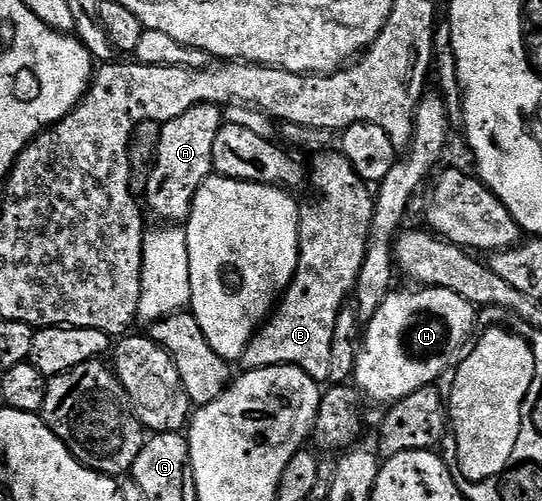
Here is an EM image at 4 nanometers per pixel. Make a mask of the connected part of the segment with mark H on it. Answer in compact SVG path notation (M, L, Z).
M425 286L414 290L418 292L398 291L391 291L390 297L382 303L380 310L365 325L352 377L357 391L365 399L367 396L378 404L386 404L385 406L397 404L399 400L411 396L416 390L437 385L439 383L437 380L446 371L447 373L451 371L452 365L459 359L460 353L467 347L468 341L476 332L475 305L460 298L460 294L452 290Z

